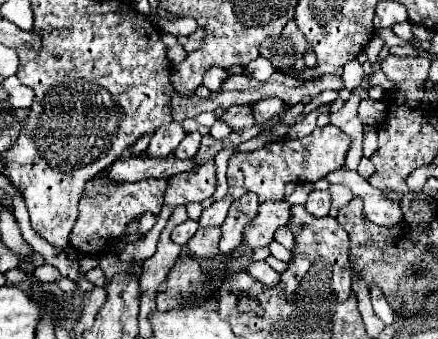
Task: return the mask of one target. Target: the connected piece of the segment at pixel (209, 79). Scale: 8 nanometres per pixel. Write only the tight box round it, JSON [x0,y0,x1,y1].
[203,66,229,92]

